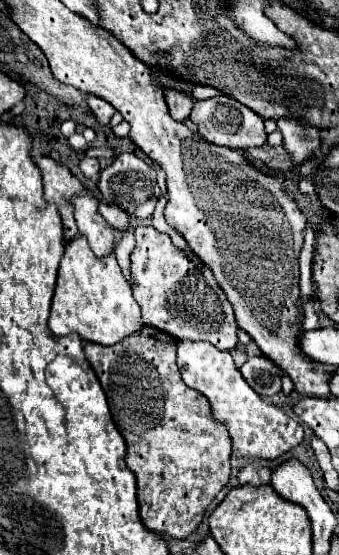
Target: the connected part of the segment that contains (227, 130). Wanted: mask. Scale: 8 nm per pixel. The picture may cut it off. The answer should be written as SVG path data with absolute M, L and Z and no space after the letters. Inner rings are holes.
M212 97L198 101L194 99L194 109L190 113L192 123L198 127L198 133L216 145L232 147L232 149L248 149L248 147L262 147L266 141L266 131L264 131L264 119L250 111L250 107L242 105L240 101L232 97Z

